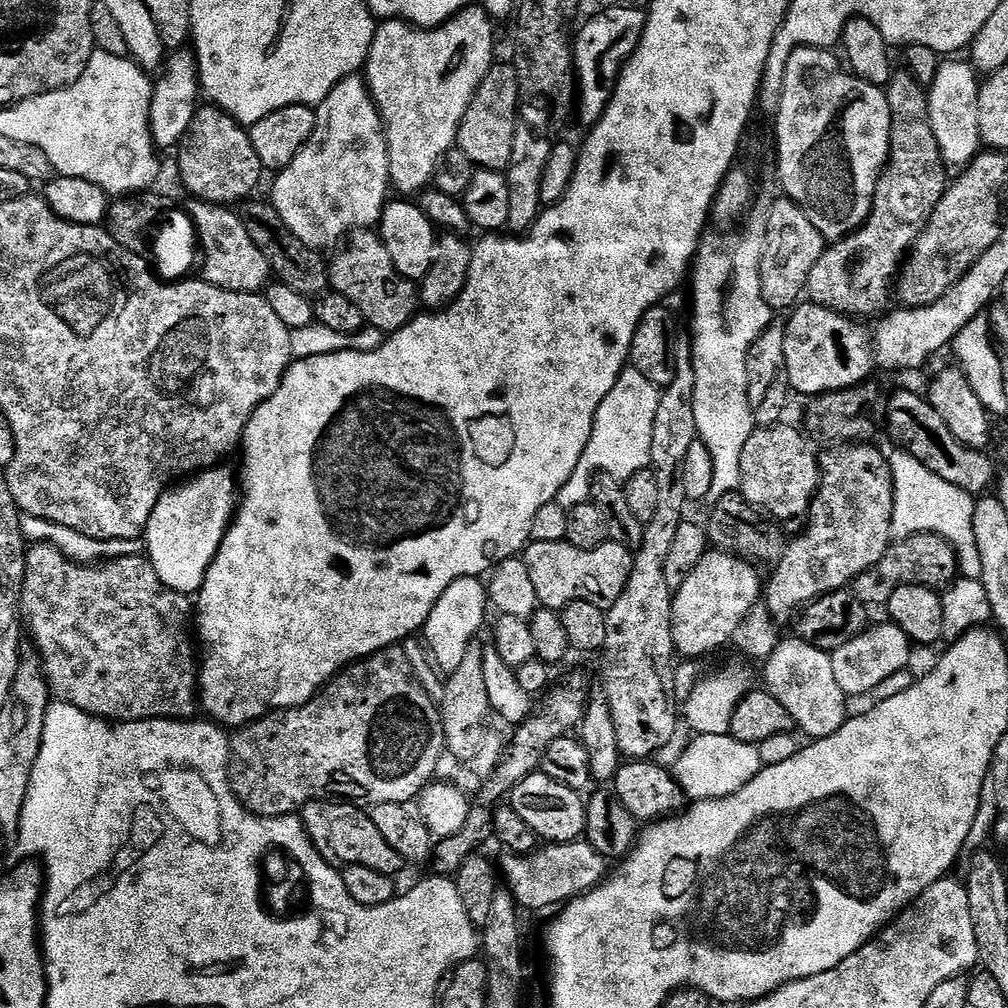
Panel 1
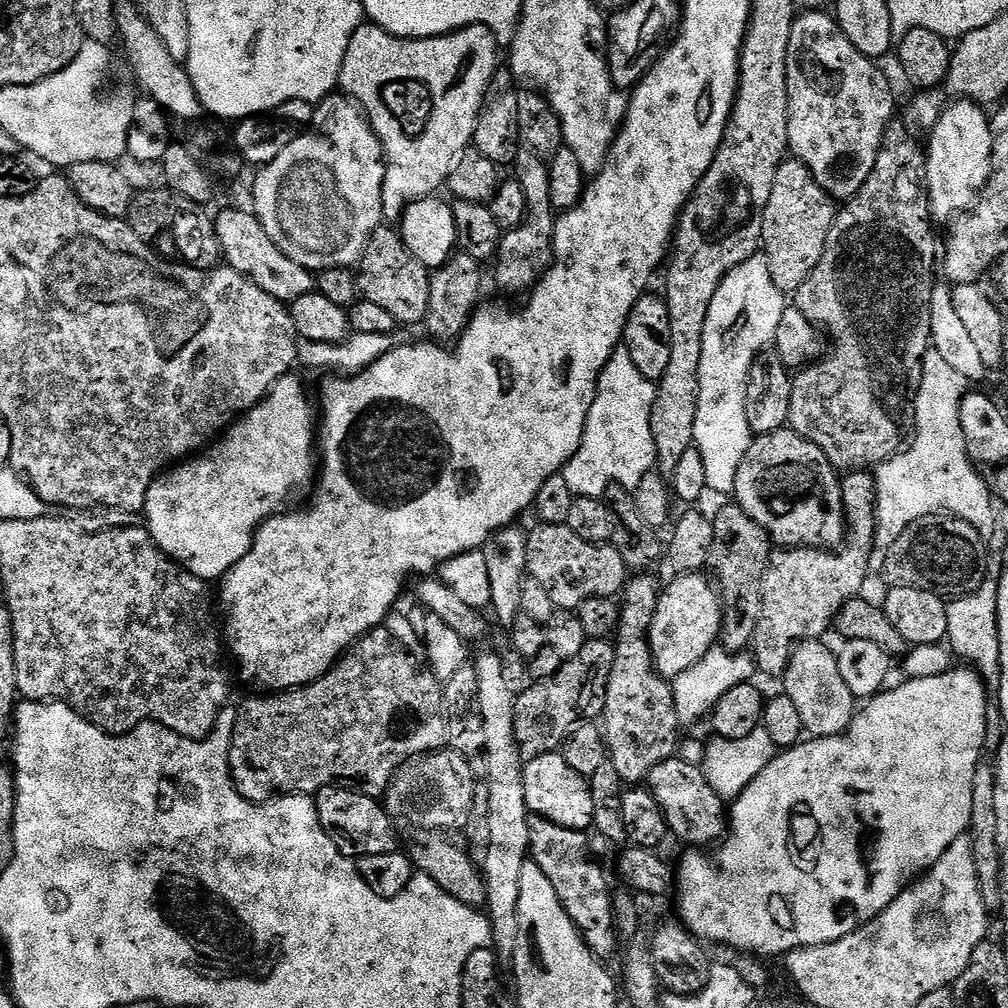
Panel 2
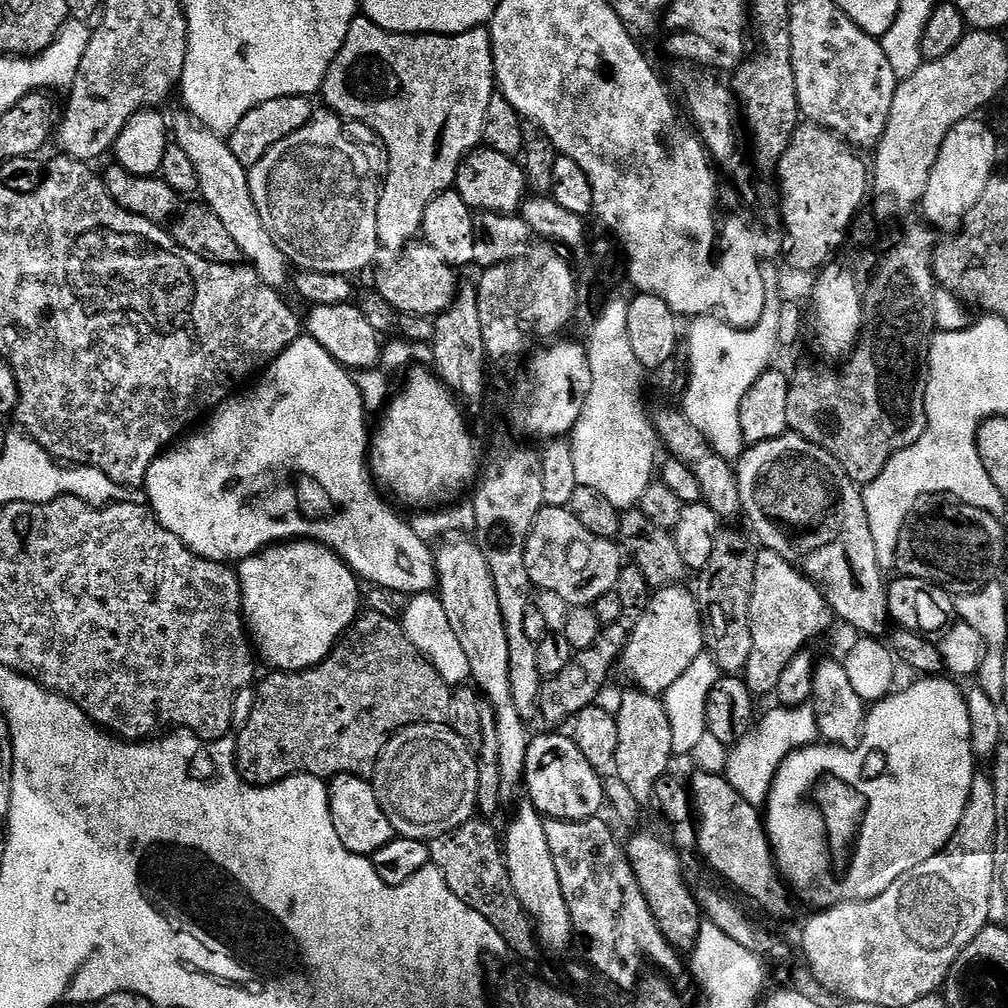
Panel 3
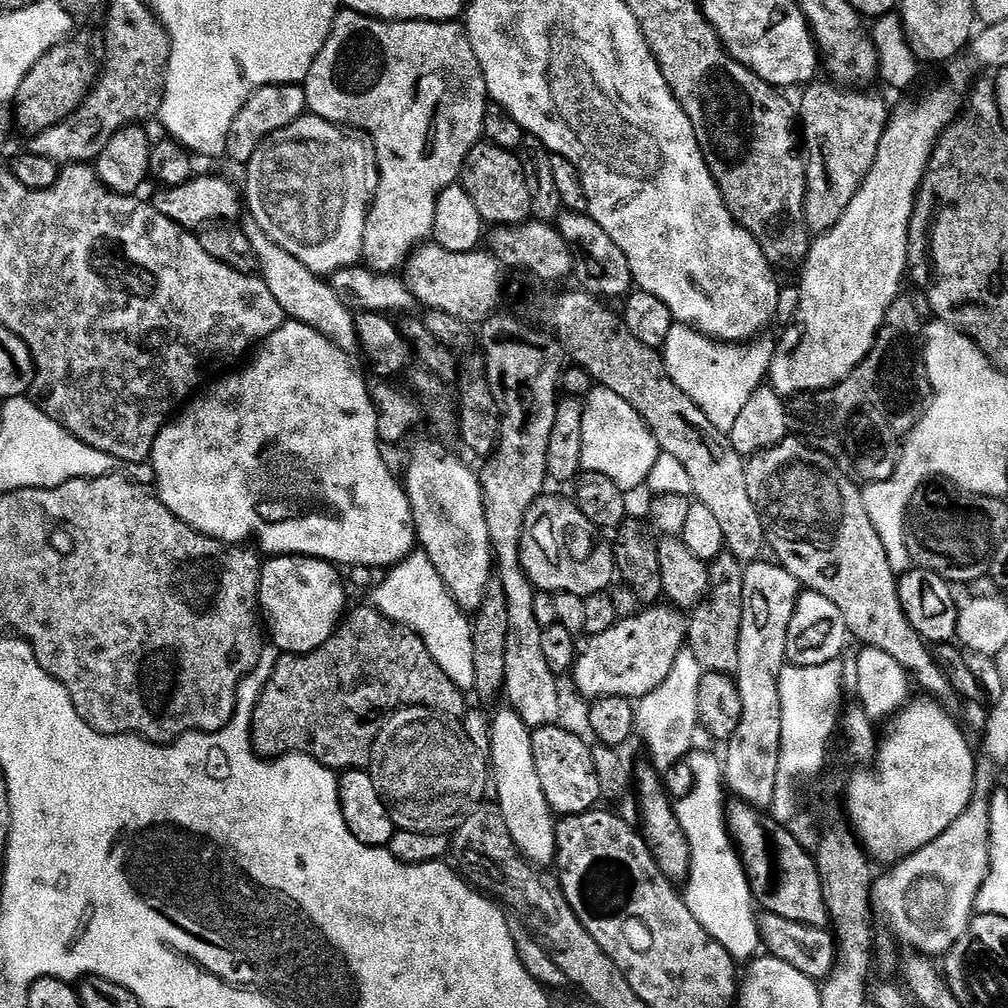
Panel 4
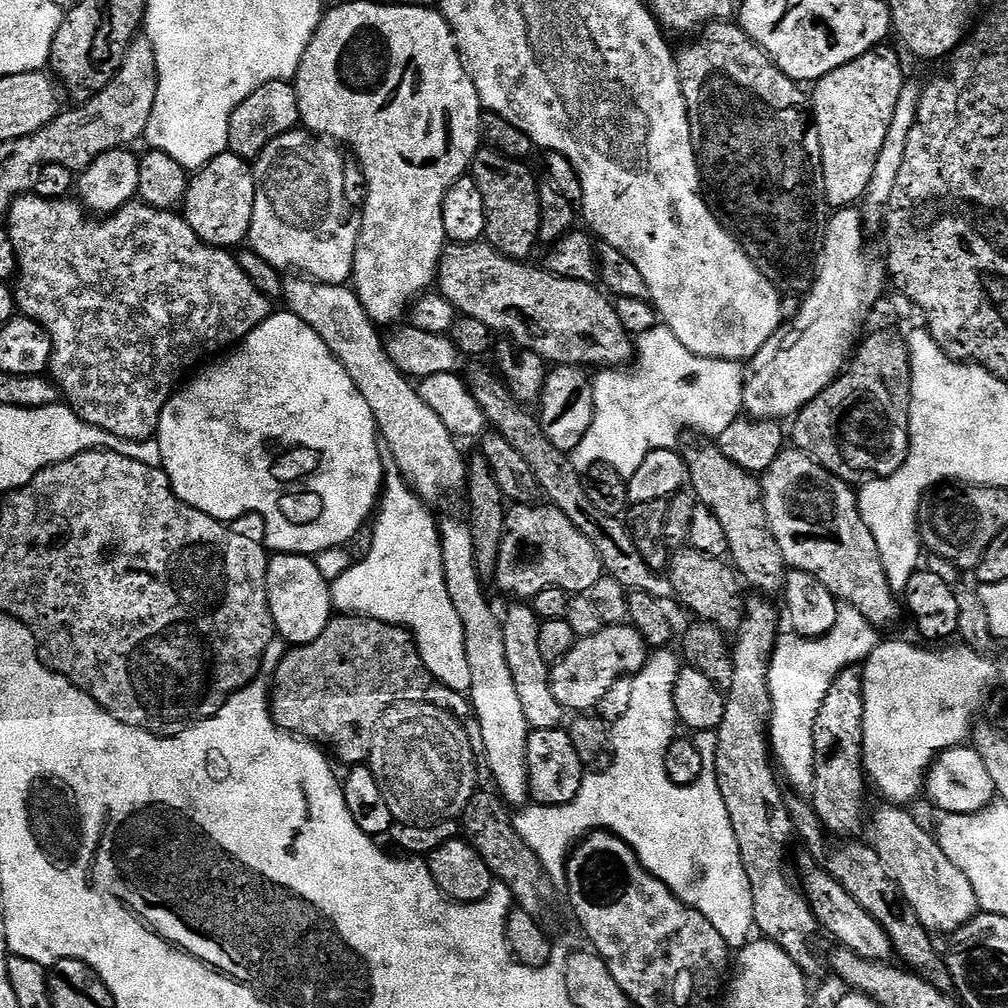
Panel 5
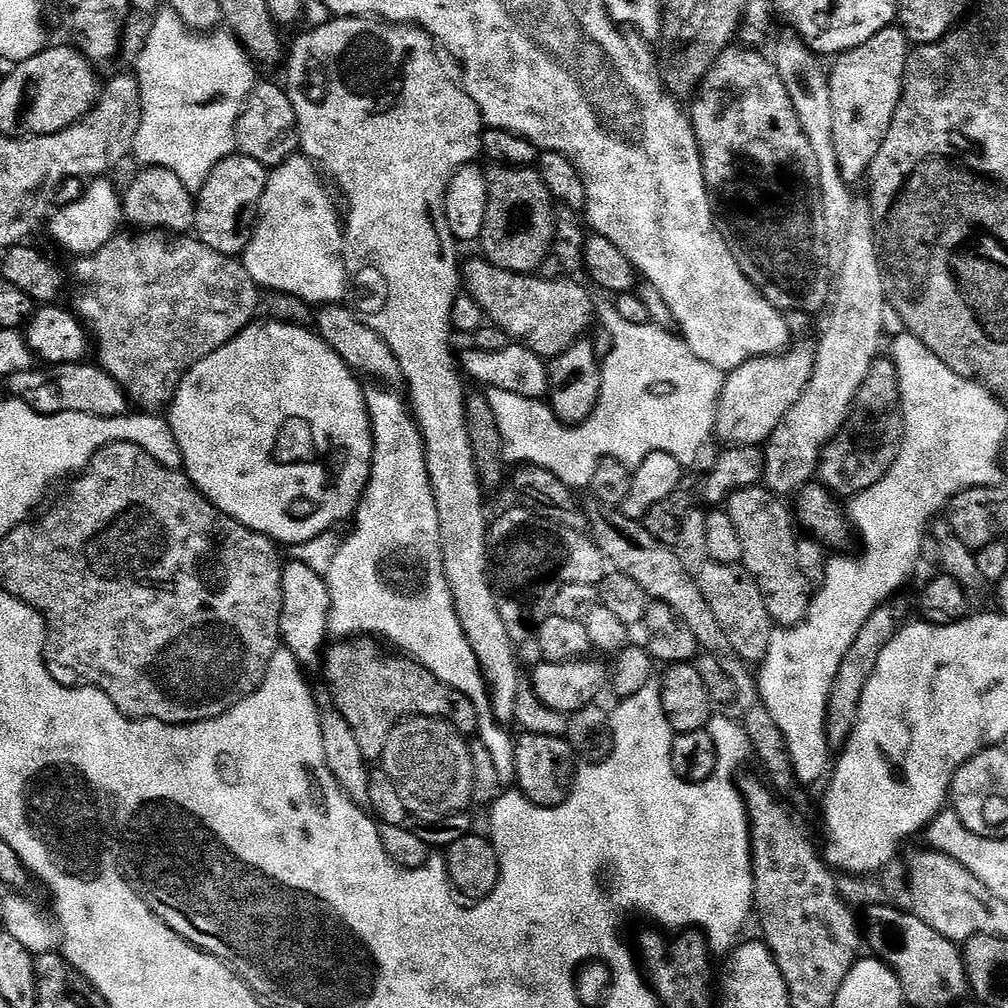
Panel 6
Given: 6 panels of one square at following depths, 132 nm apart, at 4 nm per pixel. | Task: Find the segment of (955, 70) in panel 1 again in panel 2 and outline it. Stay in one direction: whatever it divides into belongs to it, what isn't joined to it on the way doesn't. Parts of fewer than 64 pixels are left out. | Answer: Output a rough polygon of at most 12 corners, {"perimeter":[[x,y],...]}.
{"perimeter":[[955,99],[929,133],[925,185],[937,223],[988,183],[989,115]]}

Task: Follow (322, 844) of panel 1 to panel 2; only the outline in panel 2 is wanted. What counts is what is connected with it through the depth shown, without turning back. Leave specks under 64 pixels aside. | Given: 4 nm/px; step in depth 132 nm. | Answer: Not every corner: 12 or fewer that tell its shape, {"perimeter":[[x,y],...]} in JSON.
{"perimeter":[[321,788],[314,815],[349,858],[397,851],[377,797]]}

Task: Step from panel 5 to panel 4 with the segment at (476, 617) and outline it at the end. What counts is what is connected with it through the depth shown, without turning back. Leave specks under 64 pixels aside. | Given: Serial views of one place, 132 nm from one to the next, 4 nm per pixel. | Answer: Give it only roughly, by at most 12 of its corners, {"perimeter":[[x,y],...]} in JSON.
{"perimeter":[[511,706],[488,732],[495,803],[520,855],[556,858],[532,732]]}

